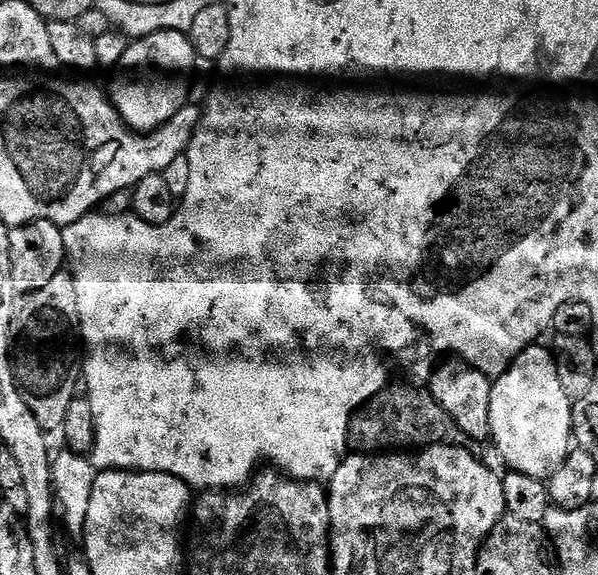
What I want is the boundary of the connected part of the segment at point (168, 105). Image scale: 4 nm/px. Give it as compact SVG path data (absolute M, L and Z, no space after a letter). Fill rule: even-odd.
M180 30L155 32L128 45L121 58L121 75L113 86L113 94L111 90L111 101L117 115L131 130L152 132L169 122L171 116L186 105L195 51L188 33Z

